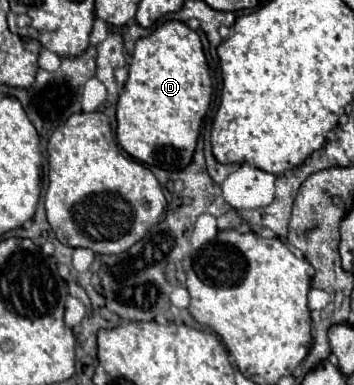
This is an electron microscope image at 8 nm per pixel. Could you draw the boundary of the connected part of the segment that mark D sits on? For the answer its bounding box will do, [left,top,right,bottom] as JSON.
[116,20,212,172]

